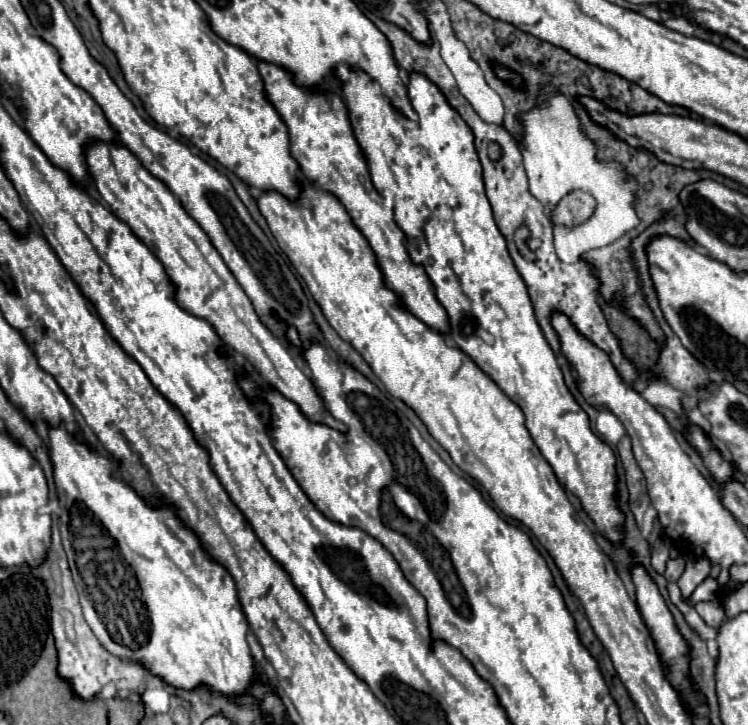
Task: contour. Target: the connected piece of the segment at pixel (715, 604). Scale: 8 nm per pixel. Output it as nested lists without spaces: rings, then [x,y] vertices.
[[[719,601],[697,603],[695,609],[697,609],[697,613],[701,615],[701,619],[703,619],[707,625],[715,627],[715,629],[717,629],[717,627],[723,623],[723,619],[725,619],[725,615],[723,615],[723,607],[721,607]]]

